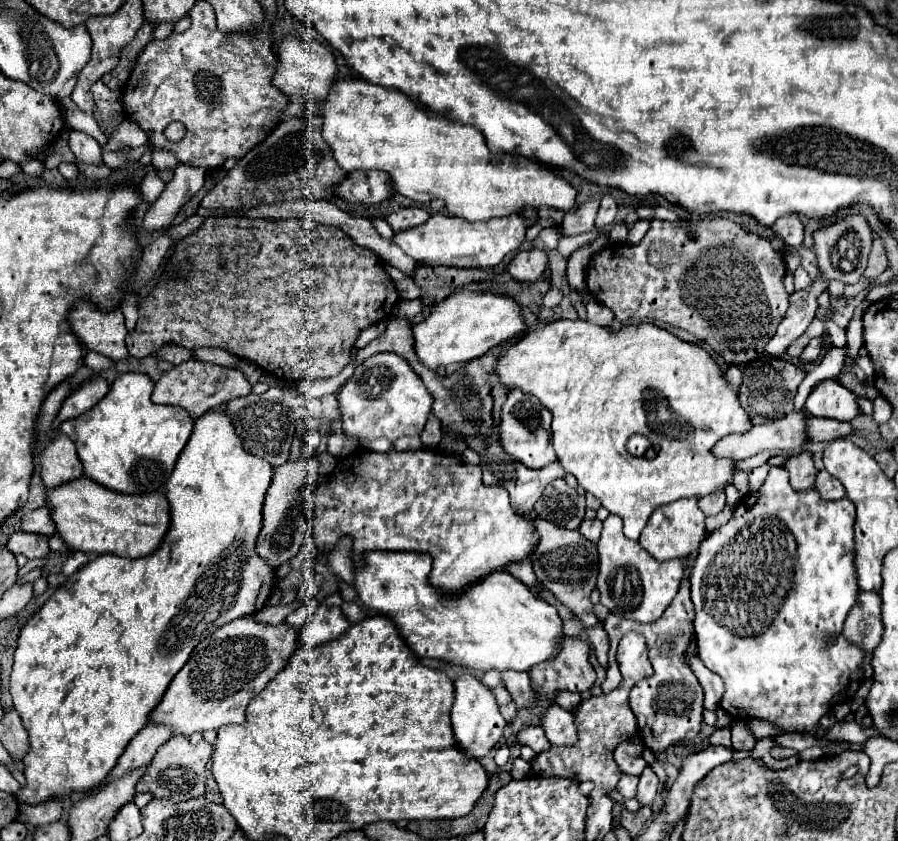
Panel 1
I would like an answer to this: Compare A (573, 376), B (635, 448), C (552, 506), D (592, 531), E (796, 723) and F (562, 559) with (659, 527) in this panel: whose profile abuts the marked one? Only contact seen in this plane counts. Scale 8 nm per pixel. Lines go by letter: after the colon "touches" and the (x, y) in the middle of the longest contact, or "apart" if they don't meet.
A: touches (660, 507)
B: apart
C: apart
D: apart
E: touches (702, 540)
F: apart

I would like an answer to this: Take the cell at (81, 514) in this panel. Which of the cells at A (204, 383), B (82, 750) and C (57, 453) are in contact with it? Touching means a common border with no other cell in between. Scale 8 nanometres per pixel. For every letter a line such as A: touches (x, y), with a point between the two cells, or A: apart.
A: apart
B: touches (159, 545)
C: touches (65, 483)

